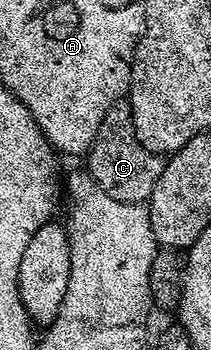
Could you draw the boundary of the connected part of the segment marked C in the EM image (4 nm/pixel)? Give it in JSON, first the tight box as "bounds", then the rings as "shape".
{"bounds":[86,100,165,203],"shape":[[[121,100],[112,105],[106,114],[106,120],[98,128],[98,136],[86,155],[86,169],[94,181],[101,186],[114,200],[123,202],[147,203],[154,192],[154,184],[158,184],[158,176],[162,176],[165,159],[161,155],[150,152],[138,140],[132,108],[127,101]]]}

